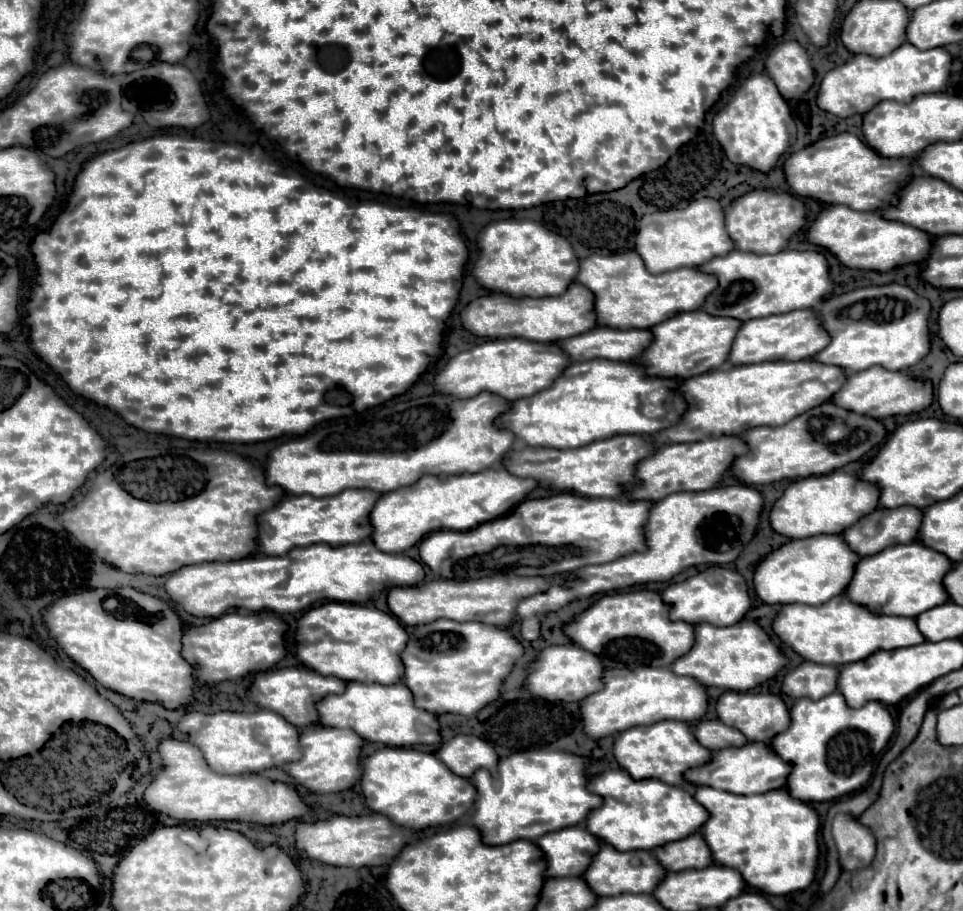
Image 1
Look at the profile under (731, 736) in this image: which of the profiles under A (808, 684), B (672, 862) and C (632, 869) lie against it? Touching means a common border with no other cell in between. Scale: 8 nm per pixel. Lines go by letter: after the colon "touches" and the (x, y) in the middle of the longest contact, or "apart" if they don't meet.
A: apart
B: apart
C: apart

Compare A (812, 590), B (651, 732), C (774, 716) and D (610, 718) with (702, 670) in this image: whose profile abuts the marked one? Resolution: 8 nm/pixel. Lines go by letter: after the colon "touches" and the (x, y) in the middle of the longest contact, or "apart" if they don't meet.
A: apart
B: apart
C: touches (739, 691)
D: touches (688, 676)

